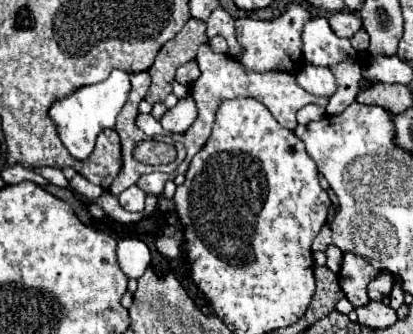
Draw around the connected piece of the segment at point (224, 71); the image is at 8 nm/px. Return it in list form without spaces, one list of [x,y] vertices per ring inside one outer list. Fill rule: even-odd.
[[[202,43],[198,47],[198,55],[196,55],[196,63],[202,71],[200,79],[192,85],[192,97],[196,101],[196,107],[198,107],[198,119],[192,123],[192,127],[184,133],[172,133],[170,137],[174,141],[180,141],[184,143],[186,147],[186,159],[184,163],[180,165],[180,169],[176,169],[174,173],[148,173],[148,175],[142,175],[138,179],[138,187],[144,189],[146,193],[150,195],[160,195],[162,189],[164,189],[164,183],[174,179],[178,173],[186,171],[188,169],[188,163],[190,159],[204,147],[204,143],[208,141],[210,137],[210,131],[212,131],[212,123],[214,123],[214,115],[216,115],[216,109],[218,105],[224,101],[224,99],[236,99],[236,97],[254,97],[258,99],[260,103],[264,103],[272,115],[278,119],[280,125],[288,127],[288,129],[294,129],[298,123],[296,123],[296,111],[302,109],[304,105],[308,103],[318,103],[318,105],[326,105],[328,99],[326,97],[316,97],[316,95],[310,95],[308,91],[304,91],[296,81],[294,81],[294,75],[292,73],[248,73],[248,69],[244,69],[244,65],[240,65],[234,57],[230,55],[224,55],[224,53],[214,53],[210,49],[208,43]]]

